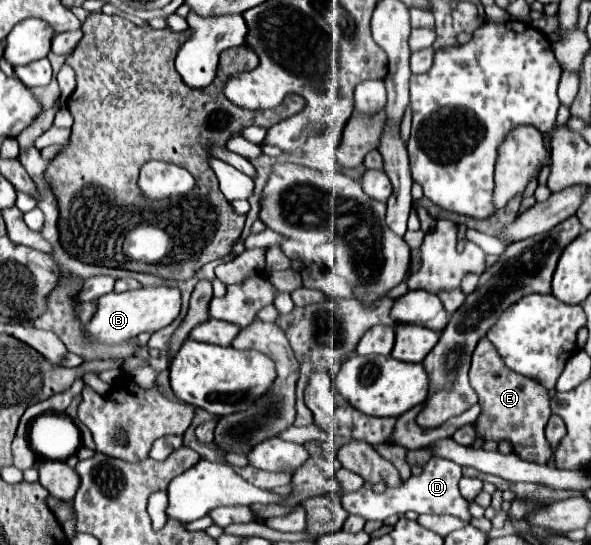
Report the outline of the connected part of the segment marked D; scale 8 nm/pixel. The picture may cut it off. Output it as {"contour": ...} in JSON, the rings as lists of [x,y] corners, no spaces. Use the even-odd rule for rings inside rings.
{"contour":[[[432,457],[424,465],[420,475],[412,475],[400,487],[386,489],[382,495],[376,495],[372,489],[362,487],[354,493],[344,495],[342,505],[348,513],[362,515],[368,521],[372,521],[372,519],[384,521],[390,515],[404,515],[406,511],[414,511],[414,513],[432,513],[432,515],[454,515],[454,517],[470,523],[470,519],[472,519],[472,515],[468,511],[470,503],[458,491],[460,477],[462,477],[462,467],[460,465],[456,465],[454,461],[448,461],[444,457]]]}

